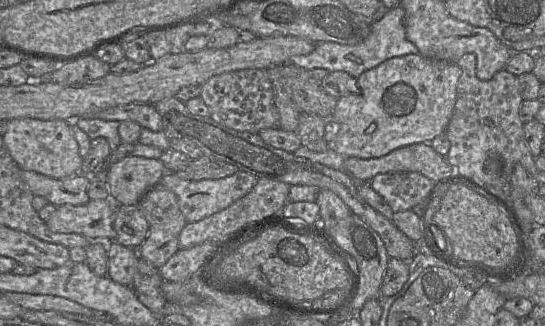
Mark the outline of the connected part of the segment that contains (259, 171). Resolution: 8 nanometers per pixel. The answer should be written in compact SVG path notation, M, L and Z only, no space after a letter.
M174 97L154 104L162 119L163 132L170 138L181 139L197 146L204 155L229 163L238 171L249 173L256 178L269 178L288 185L316 186L335 193L348 206L350 211L363 219L381 238L389 257L400 260L411 259L418 253L417 245L402 233L391 220L374 210L357 192L356 180L344 170L336 170L305 158L297 157L294 153L275 148L256 133L237 131L228 128L210 116L203 117L190 113L185 102Z

